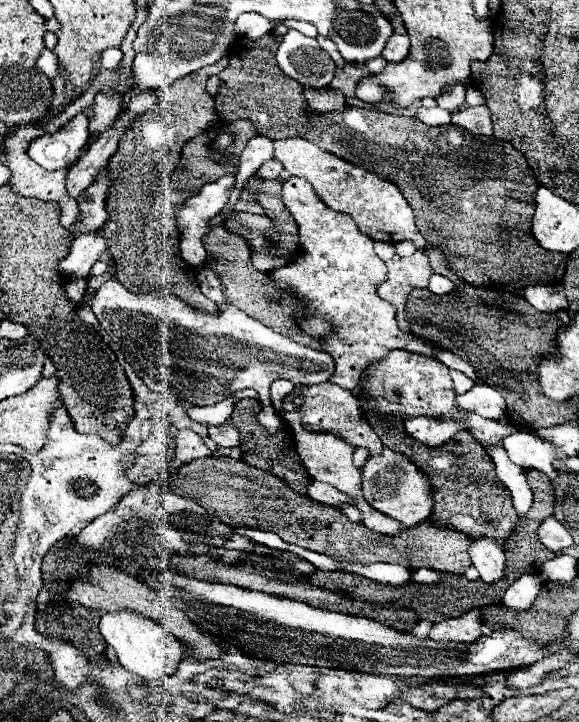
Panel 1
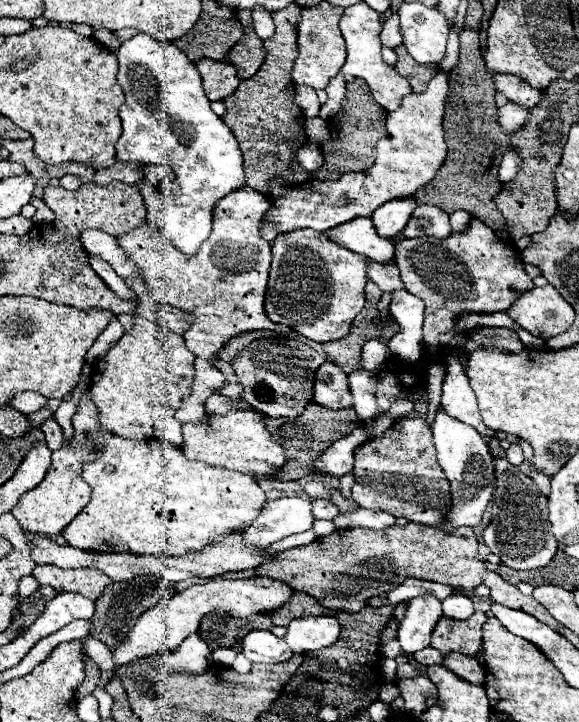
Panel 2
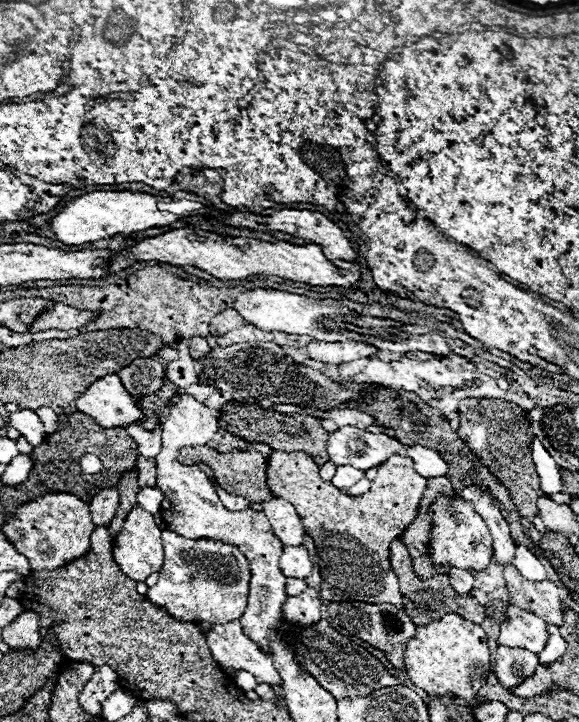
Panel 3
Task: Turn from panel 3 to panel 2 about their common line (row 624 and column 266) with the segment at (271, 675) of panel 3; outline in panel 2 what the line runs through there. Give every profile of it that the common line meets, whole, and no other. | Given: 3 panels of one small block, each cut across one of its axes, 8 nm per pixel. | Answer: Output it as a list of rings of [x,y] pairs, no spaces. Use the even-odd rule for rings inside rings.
[[[450,32],[446,58],[440,62],[438,74],[430,80],[428,88],[422,94],[410,94],[404,98],[402,106],[388,114],[386,120],[386,138],[378,142],[378,162],[364,172],[344,174],[336,182],[320,182],[316,178],[292,186],[284,196],[276,200],[276,206],[270,208],[260,226],[260,236],[272,242],[278,234],[312,228],[316,232],[326,232],[334,226],[340,226],[356,216],[372,216],[372,212],[394,198],[408,198],[418,188],[428,184],[438,168],[446,160],[446,142],[444,142],[444,98],[448,92],[448,74],[458,62],[458,34]]]

